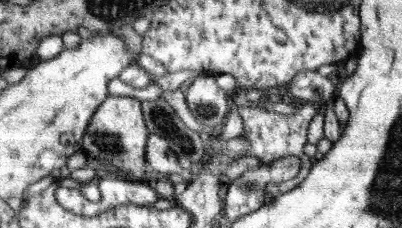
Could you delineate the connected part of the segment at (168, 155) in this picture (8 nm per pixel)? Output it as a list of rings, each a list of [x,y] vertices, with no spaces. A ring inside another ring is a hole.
[[[156,134],[149,135],[148,158],[151,169],[158,171],[162,177],[172,173],[182,174],[184,179],[192,181],[196,177],[197,167],[182,169],[175,154],[166,139]]]

